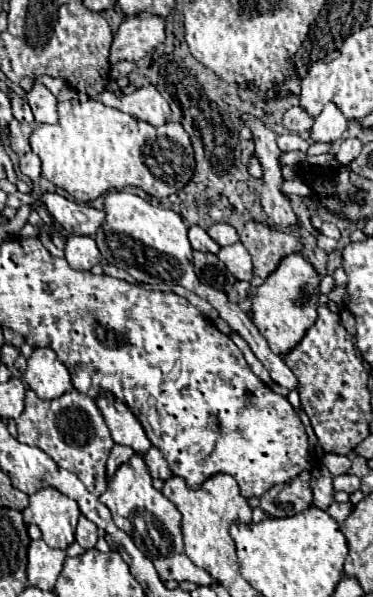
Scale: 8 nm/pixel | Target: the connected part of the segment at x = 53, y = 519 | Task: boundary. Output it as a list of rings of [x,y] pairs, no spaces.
[[[57,489],[37,491],[23,511],[25,523],[35,523],[43,533],[43,541],[55,549],[67,549],[75,541],[79,515],[79,505]]]

